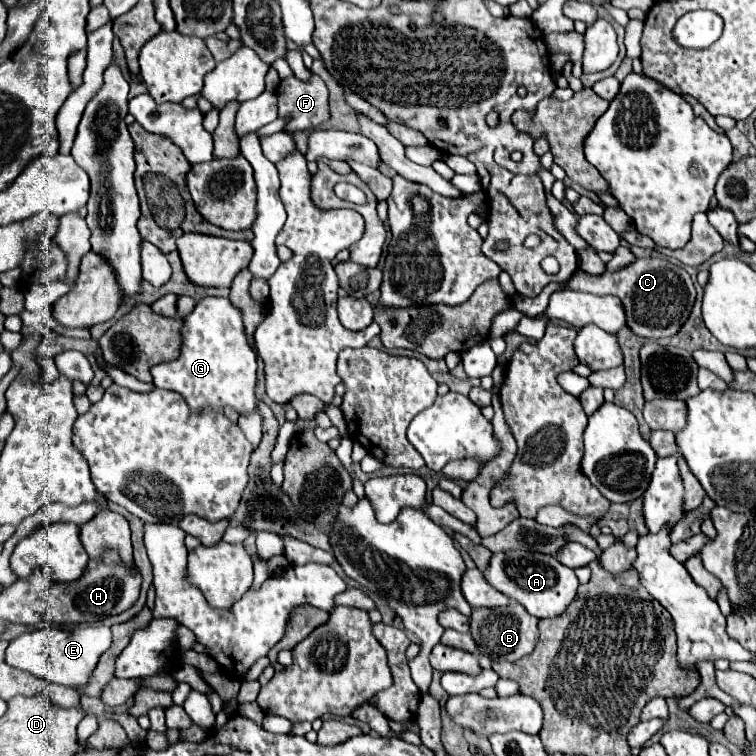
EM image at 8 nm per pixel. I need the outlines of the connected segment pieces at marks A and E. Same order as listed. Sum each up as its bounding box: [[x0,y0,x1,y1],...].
[[482,549,580,619],[6,627,112,687]]

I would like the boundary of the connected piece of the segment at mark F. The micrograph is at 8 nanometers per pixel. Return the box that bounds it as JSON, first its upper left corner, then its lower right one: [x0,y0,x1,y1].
[278,75,328,131]

